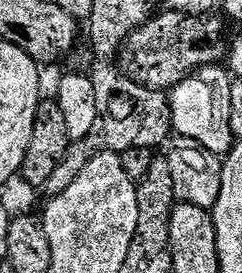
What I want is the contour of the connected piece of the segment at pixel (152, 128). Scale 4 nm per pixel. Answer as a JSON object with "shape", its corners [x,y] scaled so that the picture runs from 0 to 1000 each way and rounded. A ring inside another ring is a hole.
{"shape":[[[471,234],[409,238],[372,271],[384,319],[401,333],[401,451],[351,509],[306,520],[277,542],[269,582],[219,623],[202,670],[186,681],[198,725],[252,714],[318,641],[360,608],[397,560],[500,564],[537,542],[636,549],[690,498],[711,498],[707,392],[694,359],[653,326],[570,311],[545,282],[496,260]]]}

